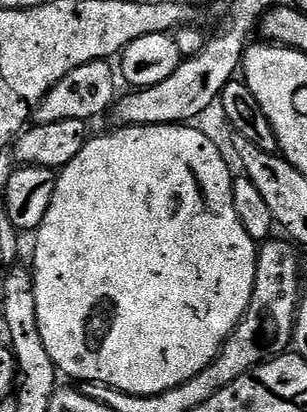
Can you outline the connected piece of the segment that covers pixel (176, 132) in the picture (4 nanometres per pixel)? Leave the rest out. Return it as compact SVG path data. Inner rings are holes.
M149 124L148 126L125 126L115 127L115 132L106 132L103 136L87 139L84 150L72 158L66 167L58 172L58 181L56 182L56 194L52 194L52 206L48 206L48 214L44 214L44 222L36 229L38 241L34 244L34 264L32 271L34 274L34 289L36 290L36 318L40 318L40 334L44 337L44 347L47 348L48 354L52 354L52 362L57 366L59 373L63 377L71 376L74 380L89 382L91 384L107 384L121 392L127 392L133 396L151 396L160 394L164 390L172 390L200 374L200 370L207 368L211 362L218 356L222 344L231 334L234 333L238 323L242 321L242 315L248 310L252 290L256 282L256 262L258 261L259 245L244 230L240 222L240 214L236 214L236 206L232 202L232 186L234 185L234 176L230 168L226 165L226 160L222 157L222 152L201 132L198 126L187 126L186 124Z

